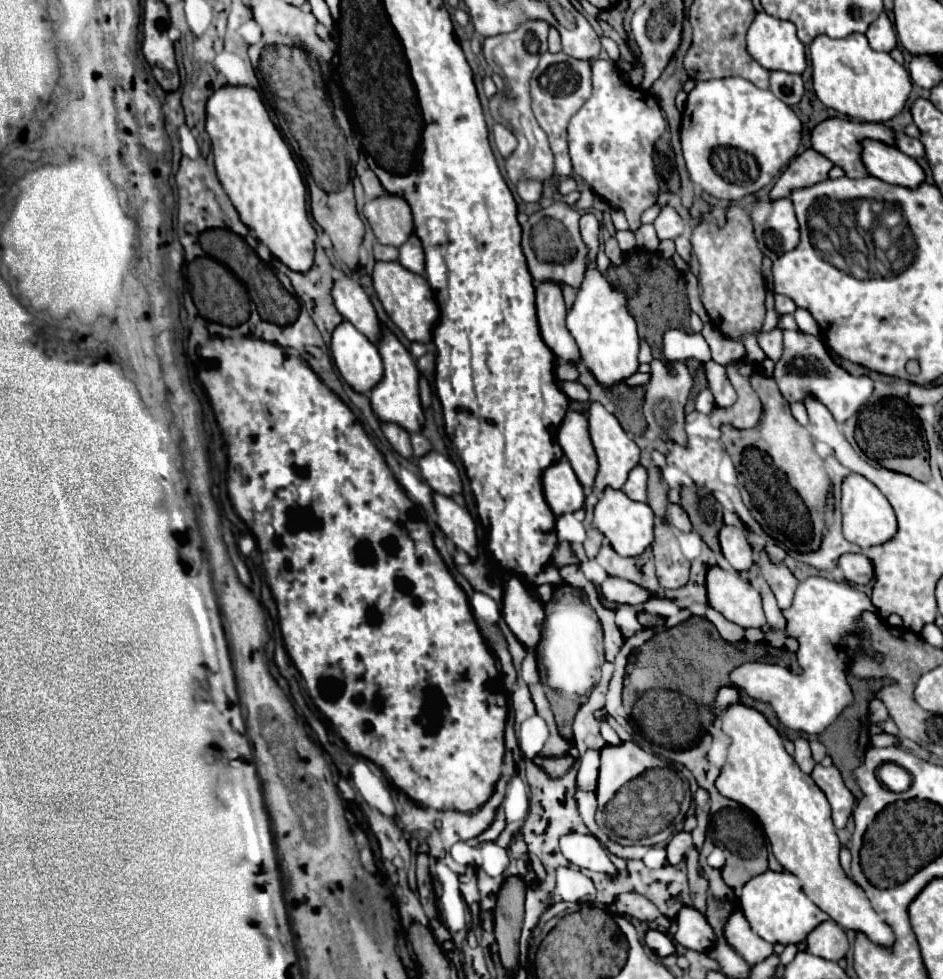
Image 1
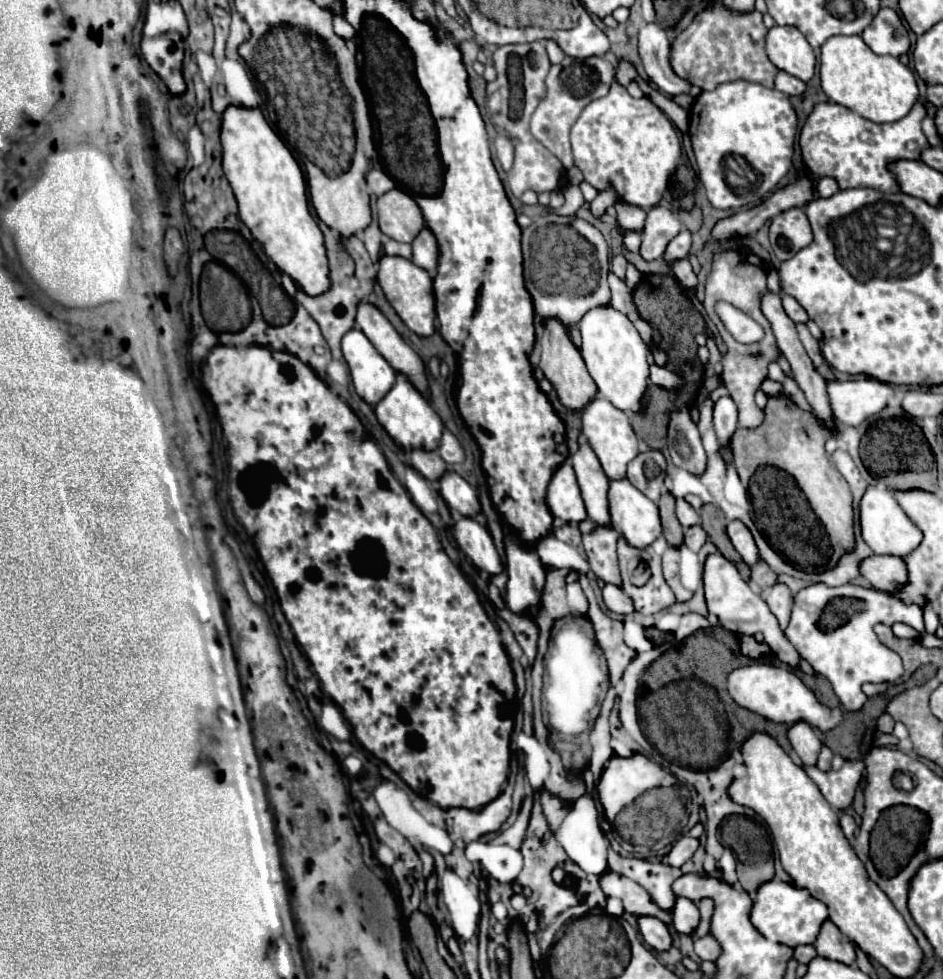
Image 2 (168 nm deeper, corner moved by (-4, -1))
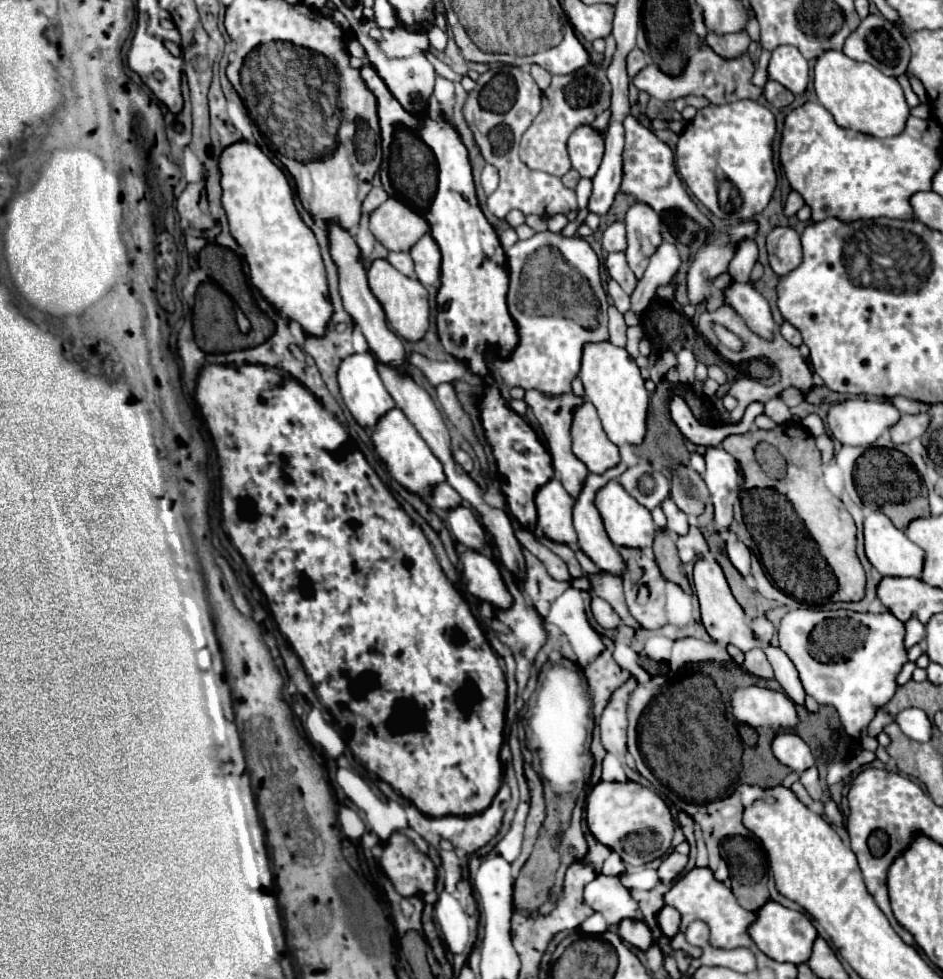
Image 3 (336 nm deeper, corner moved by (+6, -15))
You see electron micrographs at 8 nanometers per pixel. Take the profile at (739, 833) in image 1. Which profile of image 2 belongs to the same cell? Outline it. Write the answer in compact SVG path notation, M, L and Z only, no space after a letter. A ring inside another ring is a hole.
M731 815L721 821L719 831L721 831L721 843L725 847L729 847L737 857L737 877L739 877L741 887L753 895L761 883L773 879L773 875L775 875L775 871L773 871L773 845L771 845L767 825L757 819L745 817L745 815Z

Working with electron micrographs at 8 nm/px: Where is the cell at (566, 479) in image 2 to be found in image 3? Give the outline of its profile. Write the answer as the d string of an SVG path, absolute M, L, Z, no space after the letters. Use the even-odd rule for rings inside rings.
M551 479L539 489L535 497L537 505L537 525L543 535L555 543L573 545L577 543L577 533L573 529L573 497L561 487L561 481Z

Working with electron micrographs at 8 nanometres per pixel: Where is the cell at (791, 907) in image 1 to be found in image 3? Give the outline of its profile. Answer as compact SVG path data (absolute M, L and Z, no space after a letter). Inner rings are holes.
M767 901L759 911L757 911L757 921L749 927L751 939L757 943L757 947L771 959L775 961L787 961L787 963L807 963L811 957L811 947L817 937L817 929L809 921L809 917L801 911L787 909L775 901Z

